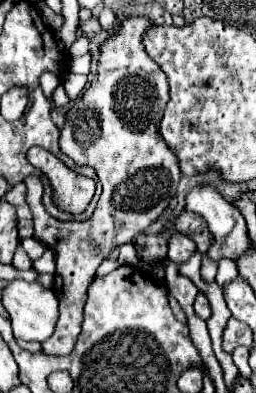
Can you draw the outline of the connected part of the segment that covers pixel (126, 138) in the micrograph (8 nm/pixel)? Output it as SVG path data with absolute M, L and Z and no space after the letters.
M125 17L119 25L119 31L105 39L99 47L99 69L97 69L97 79L85 89L81 99L71 103L71 109L65 115L65 125L61 129L59 137L59 147L61 151L71 157L77 165L89 165L97 171L99 181L103 181L103 193L99 197L99 203L87 221L57 221L53 219L43 203L43 185L39 177L29 177L25 179L27 185L27 205L33 213L33 225L35 233L33 237L47 245L55 255L57 255L57 271L55 271L55 281L53 281L53 291L59 299L59 319L57 327L53 331L53 337L43 341L43 353L49 355L69 355L75 347L77 335L81 333L81 323L83 323L83 305L87 299L87 287L95 277L97 267L101 265L103 259L109 257L109 253L115 247L121 247L123 243L133 243L133 239L143 233L145 227L149 227L169 205L171 197L177 193L179 185L179 165L175 153L167 147L167 143L159 135L159 121L163 115L163 109L169 99L169 87L167 87L167 77L161 71L161 67L149 59L145 45L143 45L143 33L151 27L149 17Z

